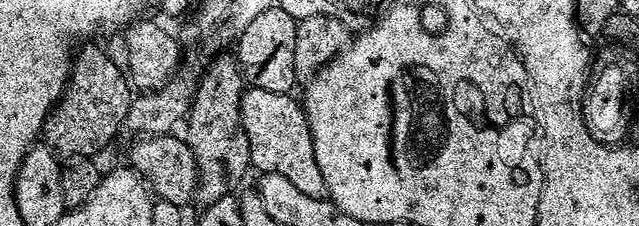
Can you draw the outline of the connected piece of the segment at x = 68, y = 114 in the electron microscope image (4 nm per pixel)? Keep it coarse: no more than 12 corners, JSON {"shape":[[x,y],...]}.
{"shape":[[97,46],[74,53],[44,145],[96,156],[135,97]]}

